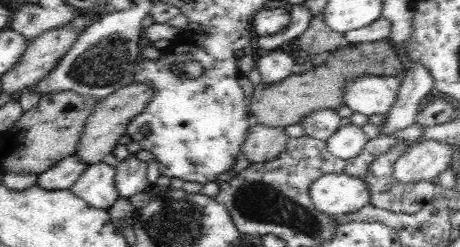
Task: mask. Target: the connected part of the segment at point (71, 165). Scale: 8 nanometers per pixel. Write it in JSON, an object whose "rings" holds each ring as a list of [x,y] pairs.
{"rings":[[[74,155],[59,161],[59,164],[37,176],[36,186],[46,191],[69,190],[84,173],[84,170],[87,170],[87,166]]]}

